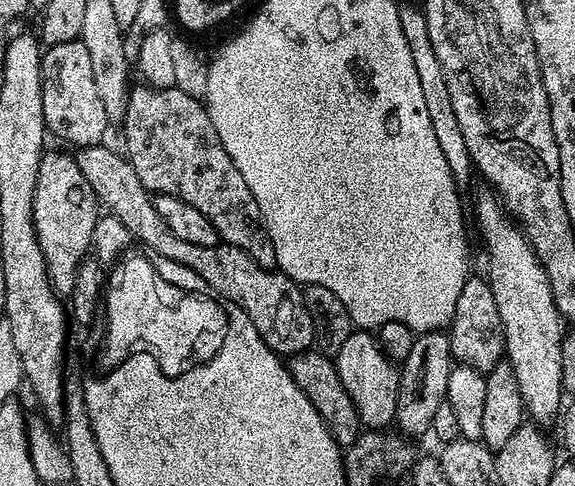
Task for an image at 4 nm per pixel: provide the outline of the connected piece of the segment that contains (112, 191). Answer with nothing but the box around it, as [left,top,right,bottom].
[73,146,315,357]

